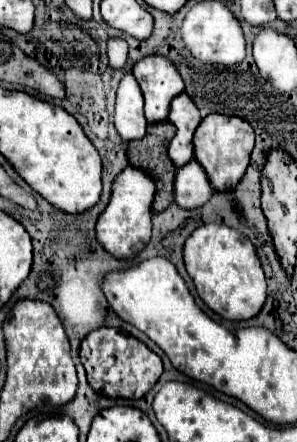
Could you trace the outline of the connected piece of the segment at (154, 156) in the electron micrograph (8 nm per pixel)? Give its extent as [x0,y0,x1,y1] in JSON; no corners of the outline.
[128,121,176,211]

